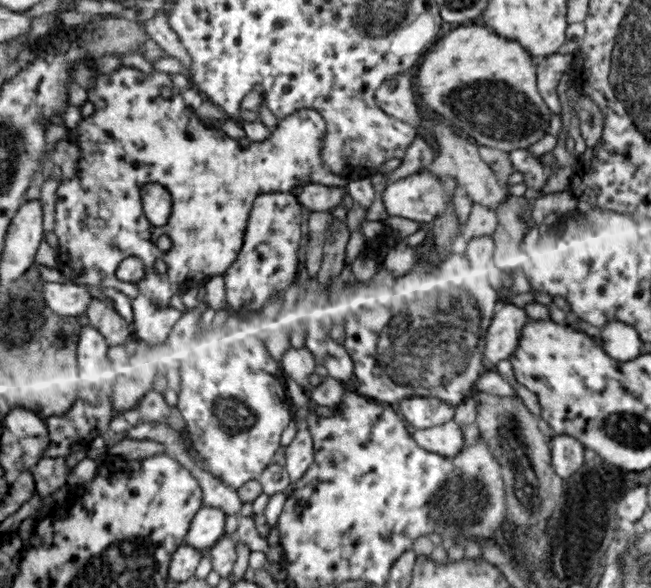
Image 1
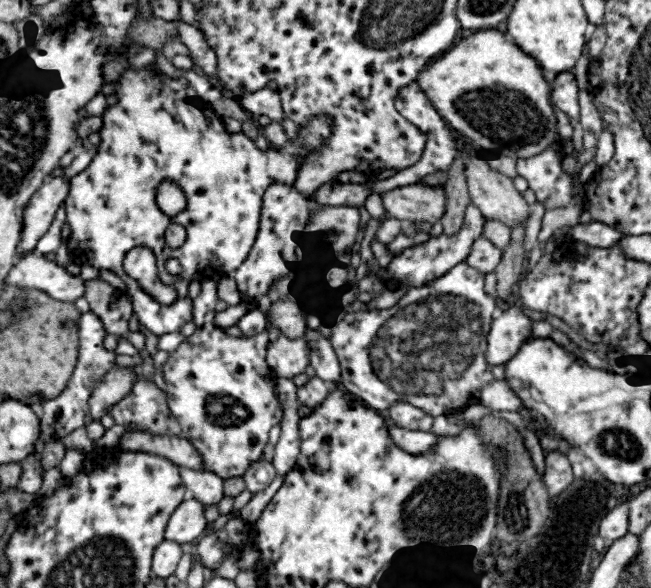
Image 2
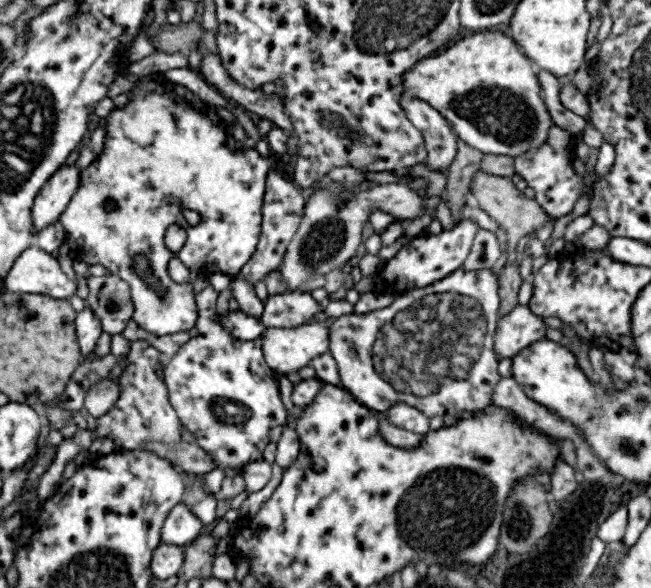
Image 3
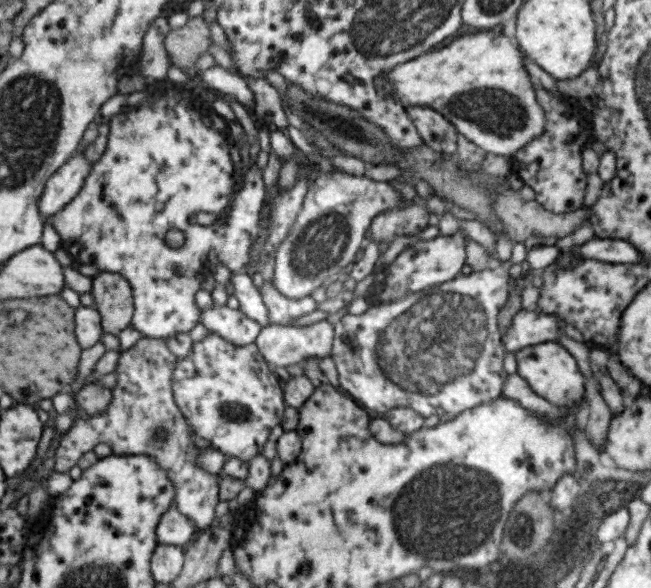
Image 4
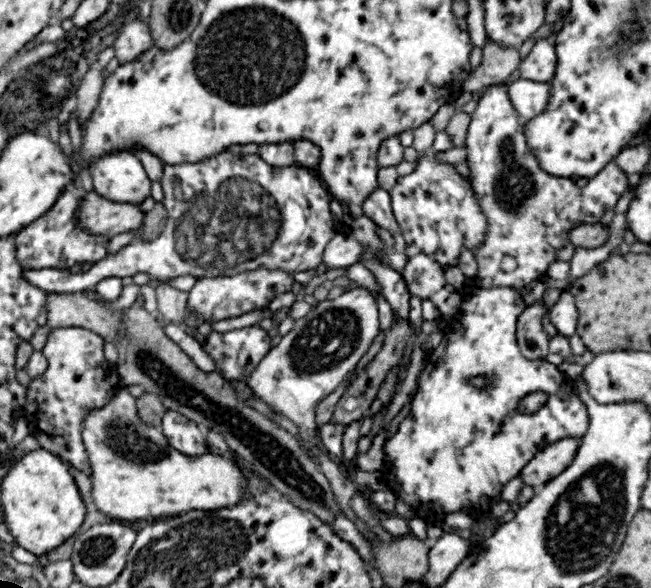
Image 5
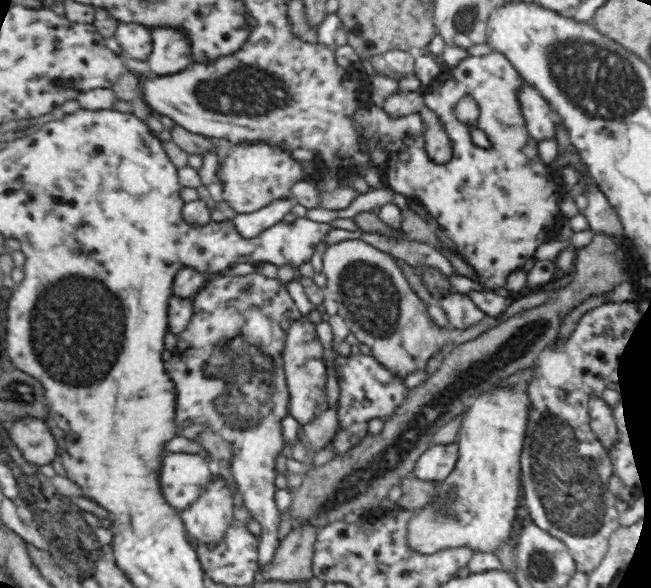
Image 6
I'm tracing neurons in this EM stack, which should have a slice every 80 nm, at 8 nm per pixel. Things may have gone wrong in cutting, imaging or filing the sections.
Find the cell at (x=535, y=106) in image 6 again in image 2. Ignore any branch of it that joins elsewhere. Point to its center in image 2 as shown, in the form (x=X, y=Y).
(x=43, y=206)

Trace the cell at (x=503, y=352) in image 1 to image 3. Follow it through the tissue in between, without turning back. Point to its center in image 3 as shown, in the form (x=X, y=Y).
(x=517, y=328)

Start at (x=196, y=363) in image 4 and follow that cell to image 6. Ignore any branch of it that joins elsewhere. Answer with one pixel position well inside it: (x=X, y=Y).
(x=253, y=174)

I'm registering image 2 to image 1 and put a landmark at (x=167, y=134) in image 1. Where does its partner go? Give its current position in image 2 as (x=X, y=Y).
(x=180, y=126)

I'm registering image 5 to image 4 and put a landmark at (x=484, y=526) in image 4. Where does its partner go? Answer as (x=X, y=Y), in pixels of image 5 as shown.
(x=217, y=35)

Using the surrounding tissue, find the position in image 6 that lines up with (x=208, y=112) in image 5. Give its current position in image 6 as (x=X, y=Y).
(x=127, y=379)

